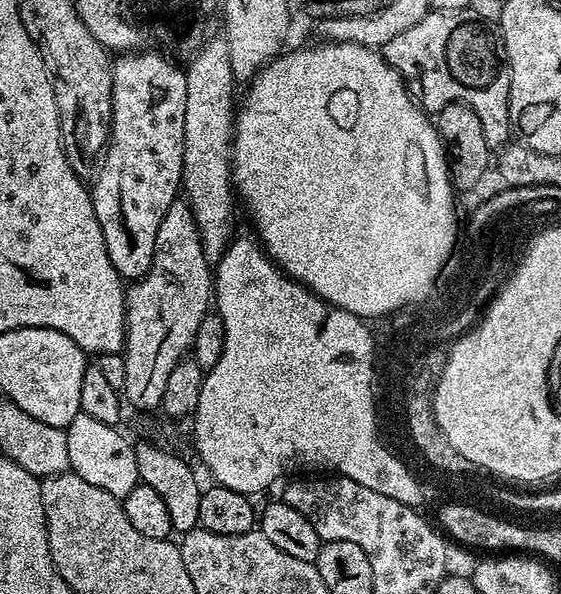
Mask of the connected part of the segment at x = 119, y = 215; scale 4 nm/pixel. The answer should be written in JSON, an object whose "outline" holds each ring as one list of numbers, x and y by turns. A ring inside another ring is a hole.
{"outline":[[155,49,136,50,134,53,123,53,111,64,111,137,102,152,103,164,95,175,95,184,90,184,91,200,93,201,93,213,97,213,97,221,101,225,101,233,105,237,105,249,109,249,109,261,122,275,124,280,134,281,140,279,151,268,155,242,157,241,157,229,161,229,161,221,173,205,173,201,180,194,182,184,182,143,185,130,185,97,186,97,186,70,182,66,170,63,163,55,158,55]]}

